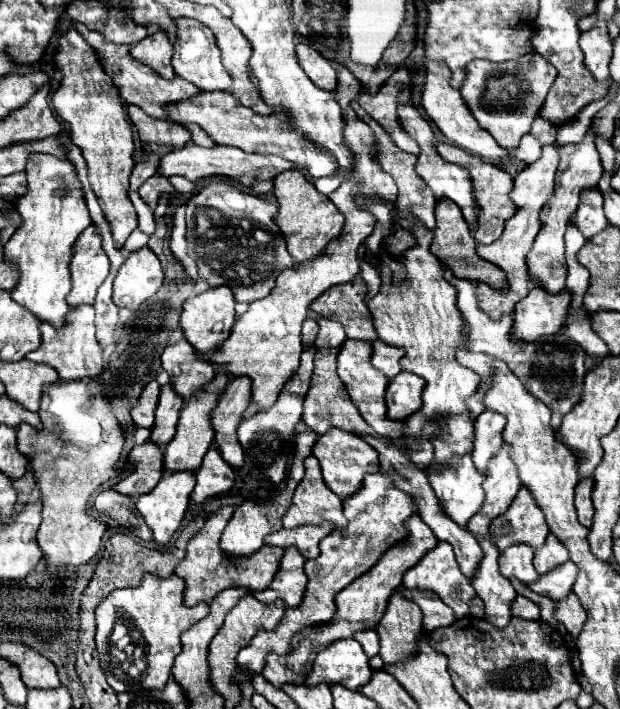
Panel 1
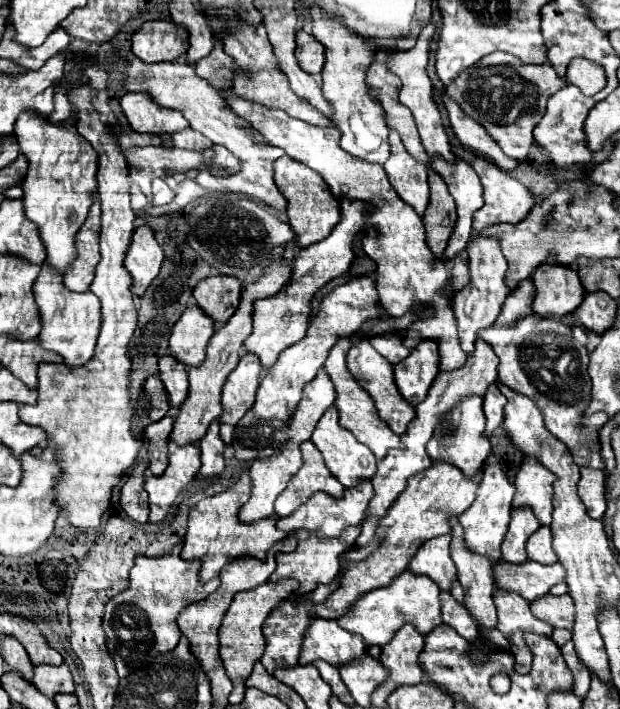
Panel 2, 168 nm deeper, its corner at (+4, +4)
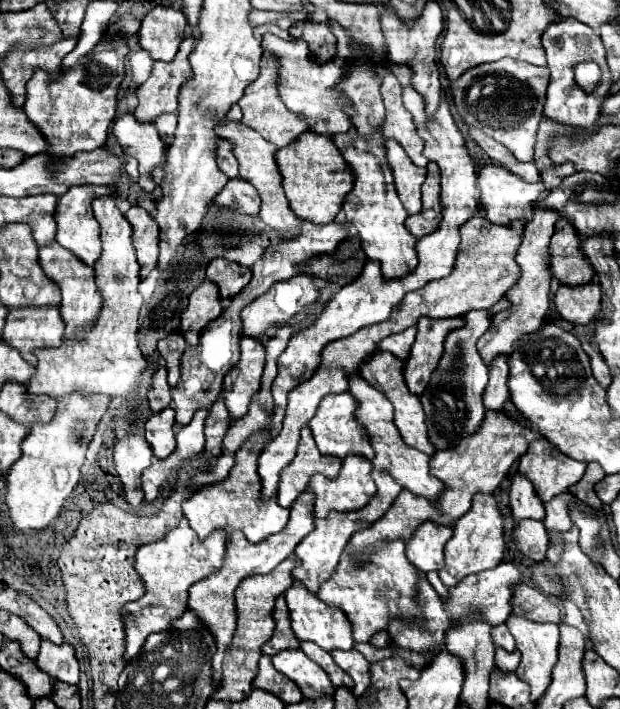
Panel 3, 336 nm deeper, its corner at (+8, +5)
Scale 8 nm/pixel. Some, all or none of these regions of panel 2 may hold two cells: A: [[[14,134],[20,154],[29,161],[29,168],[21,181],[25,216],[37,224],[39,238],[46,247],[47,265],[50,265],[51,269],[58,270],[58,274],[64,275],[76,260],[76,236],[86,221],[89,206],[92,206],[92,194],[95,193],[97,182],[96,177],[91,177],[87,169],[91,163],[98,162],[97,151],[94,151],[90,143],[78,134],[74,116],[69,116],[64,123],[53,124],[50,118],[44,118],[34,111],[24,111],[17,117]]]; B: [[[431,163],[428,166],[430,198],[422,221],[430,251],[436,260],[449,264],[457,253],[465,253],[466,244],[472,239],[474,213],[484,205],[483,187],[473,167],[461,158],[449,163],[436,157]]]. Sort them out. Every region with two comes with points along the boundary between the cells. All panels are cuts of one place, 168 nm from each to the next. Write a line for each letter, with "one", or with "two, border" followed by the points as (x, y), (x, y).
A: one
B: two, border (432, 164), (452, 196), (456, 215), (441, 260)

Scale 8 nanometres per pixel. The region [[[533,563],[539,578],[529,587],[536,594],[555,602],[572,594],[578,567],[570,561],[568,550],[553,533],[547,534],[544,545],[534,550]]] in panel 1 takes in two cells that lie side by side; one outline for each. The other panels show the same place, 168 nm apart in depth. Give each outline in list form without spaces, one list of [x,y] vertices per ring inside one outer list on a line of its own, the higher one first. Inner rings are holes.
[[[553,533],[547,534],[544,545],[534,550],[533,563],[539,576],[553,571],[553,569],[560,567],[569,560],[568,550],[566,550],[561,541]]]
[[[569,560],[560,567],[553,569],[553,571],[539,576],[537,582],[529,587],[536,594],[559,602],[572,594],[572,587],[575,584],[577,574],[577,565]]]

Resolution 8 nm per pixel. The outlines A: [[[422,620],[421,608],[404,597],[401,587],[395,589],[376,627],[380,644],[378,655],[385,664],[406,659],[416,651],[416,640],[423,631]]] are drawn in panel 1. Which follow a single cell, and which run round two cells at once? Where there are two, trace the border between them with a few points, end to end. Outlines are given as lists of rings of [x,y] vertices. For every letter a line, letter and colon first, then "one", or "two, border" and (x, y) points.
A: one

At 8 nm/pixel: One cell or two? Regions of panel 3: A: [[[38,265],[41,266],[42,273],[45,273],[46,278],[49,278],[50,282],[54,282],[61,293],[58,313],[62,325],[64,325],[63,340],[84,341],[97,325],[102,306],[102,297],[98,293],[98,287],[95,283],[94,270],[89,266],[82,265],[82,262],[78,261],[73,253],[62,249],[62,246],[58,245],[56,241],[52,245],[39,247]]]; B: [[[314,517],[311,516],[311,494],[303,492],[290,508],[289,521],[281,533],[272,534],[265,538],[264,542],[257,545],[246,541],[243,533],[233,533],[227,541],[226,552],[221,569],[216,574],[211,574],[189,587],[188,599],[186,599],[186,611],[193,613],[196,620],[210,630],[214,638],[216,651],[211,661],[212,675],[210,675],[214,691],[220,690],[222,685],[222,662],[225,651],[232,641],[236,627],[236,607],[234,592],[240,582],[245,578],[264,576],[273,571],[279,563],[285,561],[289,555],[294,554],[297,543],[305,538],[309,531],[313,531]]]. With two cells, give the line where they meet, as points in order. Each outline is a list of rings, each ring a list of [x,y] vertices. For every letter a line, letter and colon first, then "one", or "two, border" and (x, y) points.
A: one
B: one

